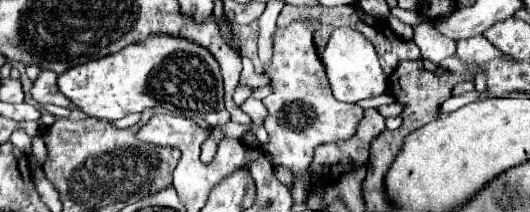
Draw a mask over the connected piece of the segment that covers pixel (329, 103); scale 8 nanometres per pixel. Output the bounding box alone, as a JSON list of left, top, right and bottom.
[263,19,363,196]

